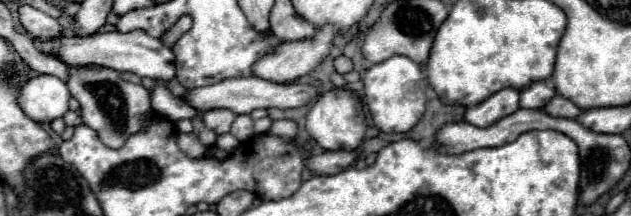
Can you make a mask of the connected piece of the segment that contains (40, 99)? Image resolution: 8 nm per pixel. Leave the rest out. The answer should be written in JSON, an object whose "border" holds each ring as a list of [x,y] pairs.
{"border":[[[36,75],[22,87],[18,103],[30,119],[50,123],[68,111],[68,99],[70,91],[64,81],[54,75]]]}

